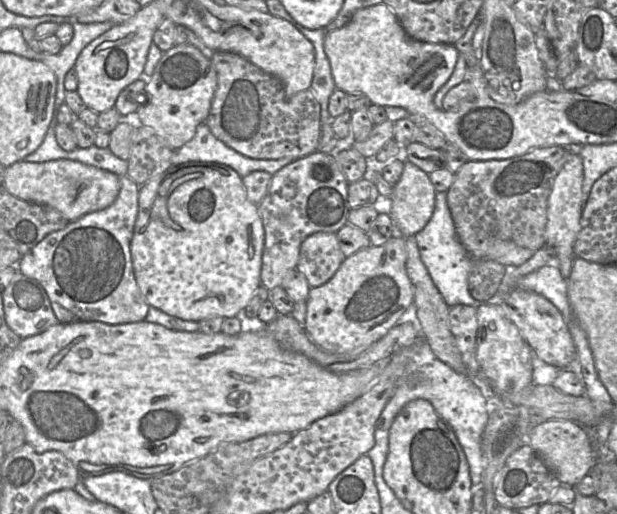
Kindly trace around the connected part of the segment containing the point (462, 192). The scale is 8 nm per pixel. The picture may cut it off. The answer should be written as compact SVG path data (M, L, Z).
M552 145L508 159L468 160L461 166L447 191L447 204L458 240L472 258L487 259L495 241L510 241L535 252L545 246L548 197L570 151Z

